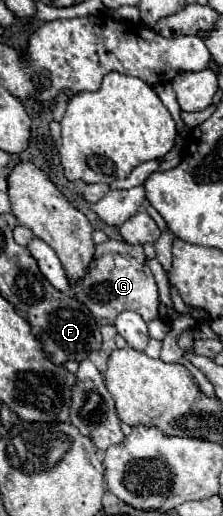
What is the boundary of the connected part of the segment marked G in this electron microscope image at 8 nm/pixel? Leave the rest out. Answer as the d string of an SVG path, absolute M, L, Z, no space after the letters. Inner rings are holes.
M108 239L102 245L96 245L94 259L82 279L78 279L74 285L70 285L74 291L74 297L84 303L94 319L100 325L112 325L112 321L122 311L136 311L142 315L144 321L158 319L158 287L154 281L154 275L148 267L148 259L142 251L142 245L130 245L126 241Z

